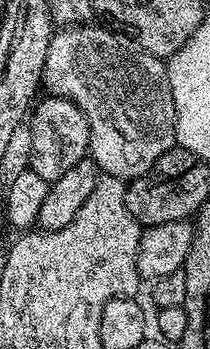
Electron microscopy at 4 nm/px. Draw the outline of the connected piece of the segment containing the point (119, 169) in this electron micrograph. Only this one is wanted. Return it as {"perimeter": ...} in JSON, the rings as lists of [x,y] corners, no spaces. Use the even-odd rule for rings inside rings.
{"perimeter":[[[86,22],[83,24],[71,24],[61,26],[54,31],[50,38],[50,45],[47,46],[47,54],[45,60],[45,70],[43,73],[43,84],[54,96],[62,96],[71,102],[75,102],[75,106],[79,106],[83,110],[83,114],[89,123],[89,150],[88,155],[97,164],[98,169],[104,175],[114,176],[126,182],[137,180],[140,176],[146,176],[151,170],[151,166],[155,166],[155,162],[159,158],[163,158],[163,154],[167,154],[167,150],[171,150],[177,144],[177,115],[175,114],[175,102],[171,94],[171,86],[169,85],[169,69],[166,61],[160,56],[153,56],[150,52],[145,52],[138,48],[136,43],[128,35],[120,36],[117,32],[112,32],[109,28],[96,28],[96,23]]]}

